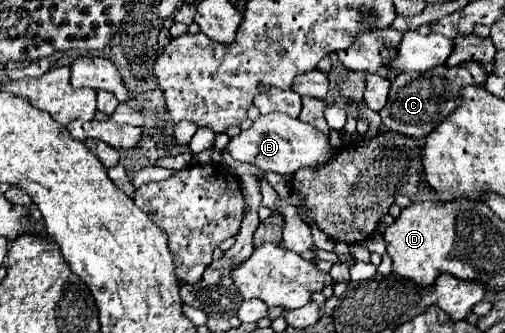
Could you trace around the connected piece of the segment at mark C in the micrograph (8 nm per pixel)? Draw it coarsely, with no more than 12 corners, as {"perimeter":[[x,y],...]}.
{"perimeter":[[439,66],[391,80],[387,130],[425,138],[473,84],[467,68]]}

